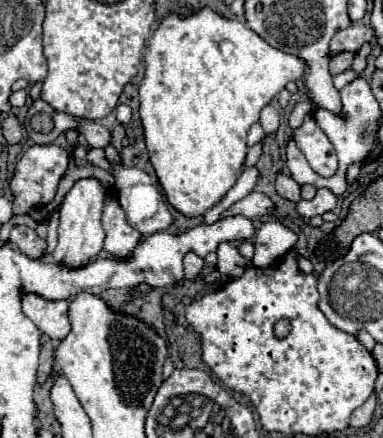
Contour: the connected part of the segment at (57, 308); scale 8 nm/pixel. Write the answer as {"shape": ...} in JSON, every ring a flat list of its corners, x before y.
{"shape":[[34,293,22,297,24,315,52,341,62,341,62,337,70,333,70,319,66,313,68,305,70,301,46,301]]}

